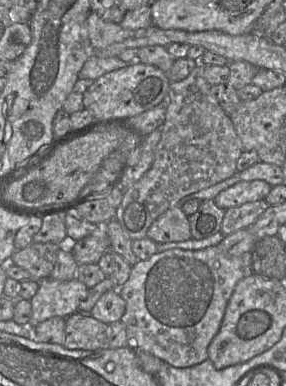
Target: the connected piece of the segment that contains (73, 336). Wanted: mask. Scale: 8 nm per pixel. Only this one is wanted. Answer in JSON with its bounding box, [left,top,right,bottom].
[62,312,108,350]

